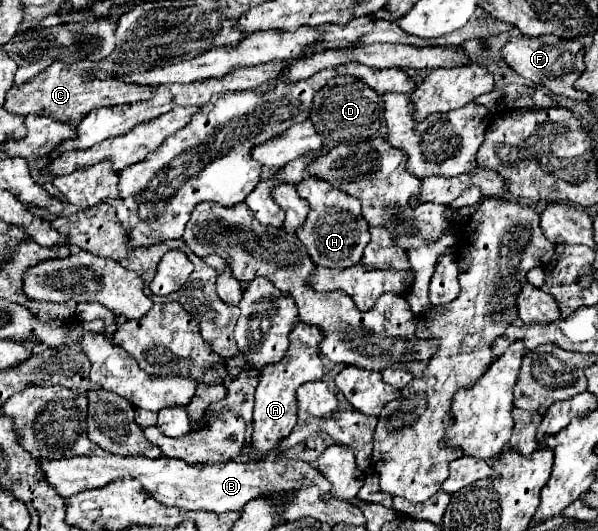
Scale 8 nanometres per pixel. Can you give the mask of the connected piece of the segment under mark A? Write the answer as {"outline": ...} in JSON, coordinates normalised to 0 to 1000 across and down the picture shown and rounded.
{"outline":[[[495,606],[482,637],[485,637],[485,652],[475,674],[462,685],[441,689],[441,697],[435,701],[435,719],[425,746],[421,836],[435,851],[448,851],[475,821],[488,814],[495,798],[495,776],[498,776],[495,731],[515,716],[538,716],[542,708],[542,685],[535,674],[535,637],[542,637],[542,625],[528,621],[528,614],[512,614],[508,606]]]}

